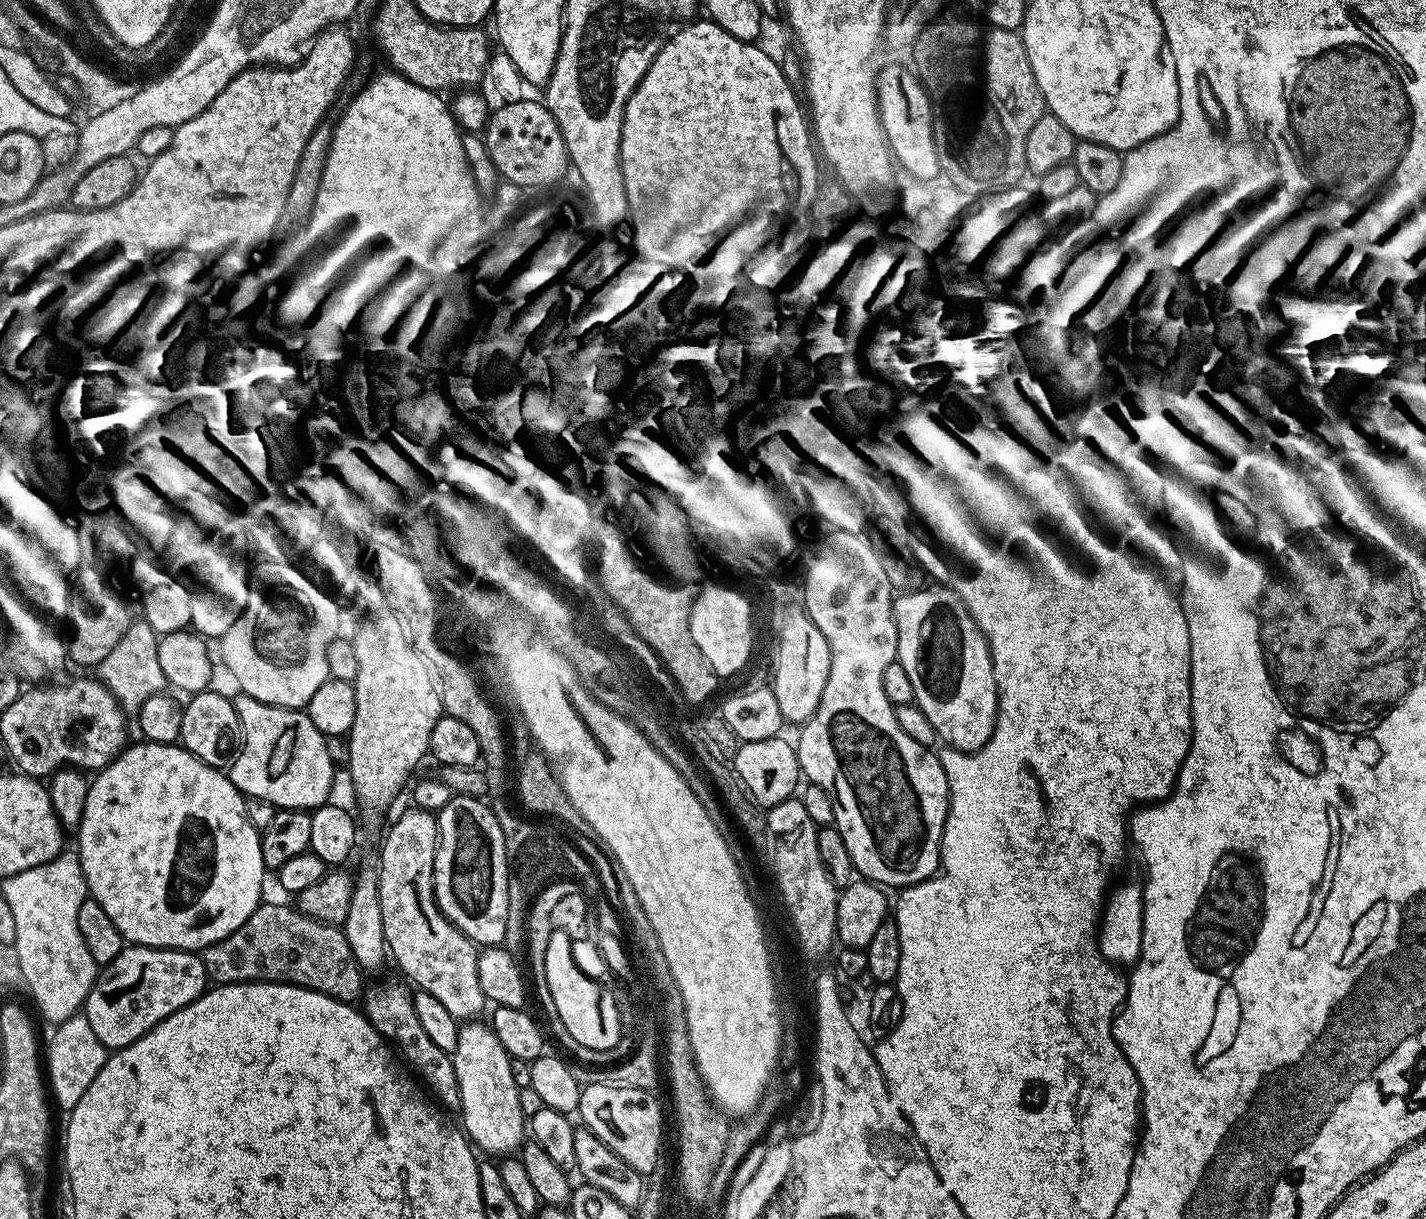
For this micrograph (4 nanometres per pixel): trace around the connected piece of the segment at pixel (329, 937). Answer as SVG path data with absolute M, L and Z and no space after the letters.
M261 903L253 910L250 918L238 926L226 938L214 942L203 949L204 969L208 972L209 981L221 984L246 984L259 982L262 984L289 984L306 990L314 990L318 994L326 994L343 1004L355 1005L366 991L365 973L358 966L354 954L350 950L350 942L346 942L343 927L334 924L323 924L306 914L302 914L295 906L287 908L284 904Z

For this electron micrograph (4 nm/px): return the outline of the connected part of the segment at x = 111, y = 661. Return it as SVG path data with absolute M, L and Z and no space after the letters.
M143 620L129 623L122 641L96 667L96 676L110 690L121 708L128 714L139 713L143 702L167 689L165 674L159 663L159 633Z

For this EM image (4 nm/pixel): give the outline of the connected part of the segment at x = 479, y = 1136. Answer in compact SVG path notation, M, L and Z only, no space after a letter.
M487 1023L460 1024L458 1046L451 1053L456 1081L460 1087L458 1115L464 1119L463 1131L481 1153L489 1152L492 1158L503 1158L515 1153L526 1139L526 1117L518 1102L520 1087L514 1084L510 1064L512 1057L498 1042Z

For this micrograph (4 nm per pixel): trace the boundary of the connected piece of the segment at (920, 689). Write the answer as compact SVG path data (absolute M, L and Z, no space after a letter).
M925 586L916 592L906 592L895 597L892 605L892 613L896 616L896 637L898 646L896 655L898 662L906 669L906 675L910 678L910 683L914 686L914 703L930 718L930 726L934 726L936 739L941 745L957 748L959 752L977 752L990 738L990 734L996 725L996 683L994 682L994 666L992 665L992 655L988 649L988 640L982 634L982 630L974 622L974 618L966 610L966 606L960 600L960 595L948 586Z

